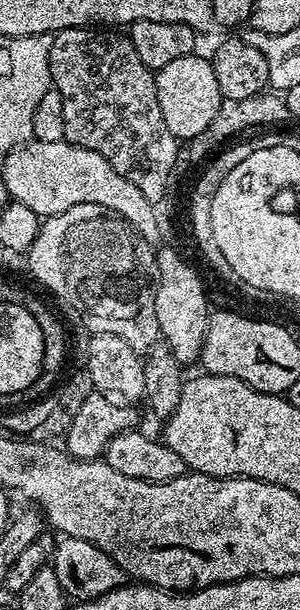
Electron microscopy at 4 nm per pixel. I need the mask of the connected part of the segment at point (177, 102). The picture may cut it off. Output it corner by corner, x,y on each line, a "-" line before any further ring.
201,53
178,57
163,65
155,73
159,109
163,109
163,121
178,141
188,141
198,136
215,118
222,101
219,81
215,81
215,69
208,58

